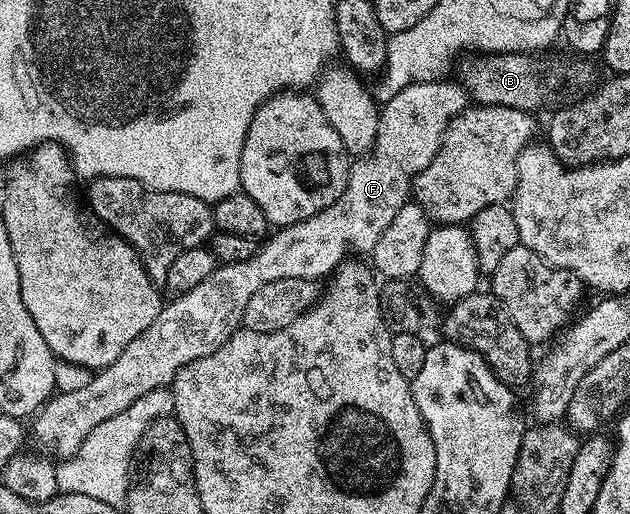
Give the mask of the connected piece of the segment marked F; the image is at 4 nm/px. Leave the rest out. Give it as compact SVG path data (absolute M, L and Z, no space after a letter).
M433 80L431 82L411 82L406 88L402 88L402 92L398 92L398 96L387 99L380 106L380 119L378 120L378 132L376 133L376 139L372 145L372 149L368 151L366 156L360 156L355 159L349 165L348 168L348 183L346 188L342 192L342 196L338 196L338 200L334 204L330 204L322 212L318 212L314 216L310 216L306 220L302 220L298 224L290 224L289 226L279 227L271 236L265 237L263 239L262 245L264 247L253 249L252 255L248 259L242 260L240 263L226 263L217 265L215 270L209 272L206 276L206 280L202 280L198 284L194 284L194 288L185 290L183 294L177 294L171 300L173 302L165 301L161 305L158 316L150 328L146 328L146 332L142 332L134 340L130 340L130 344L126 344L126 348L122 348L122 356L118 356L118 360L114 360L114 364L110 364L106 368L95 371L91 375L92 378L89 380L85 386L76 386L73 390L68 390L65 394L60 394L61 392L53 393L52 397L36 411L34 417L30 422L30 438L36 441L36 446L40 450L45 450L48 454L53 454L56 460L63 460L72 457L76 453L78 447L82 444L82 440L86 438L98 426L106 420L113 418L114 416L121 414L126 410L126 408L137 402L142 396L146 396L150 392L155 390L163 391L165 388L171 387L172 381L176 378L176 373L182 368L186 368L186 364L190 364L194 360L198 360L202 356L210 356L210 352L214 352L222 344L226 344L226 340L230 340L230 336L235 334L237 330L241 329L242 323L244 321L244 309L246 304L250 300L250 296L254 296L254 292L258 292L258 288L262 288L266 284L271 282L277 282L278 280L286 280L287 278L307 278L309 280L324 280L331 275L332 271L340 265L341 262L345 261L349 256L368 256L371 255L374 244L378 244L378 236L382 236L382 232L386 232L386 228L390 228L390 220L394 220L394 216L400 209L404 206L405 202L409 201L410 191L414 186L414 179L421 174L422 171L429 166L434 160L434 156L440 150L440 145L444 139L444 133L448 131L448 125L452 123L453 120L459 114L463 114L465 110L468 109L470 105L470 99L466 91L464 91L463 85L460 85L457 81L446 82L448 80Z

